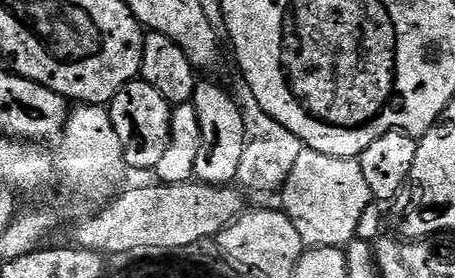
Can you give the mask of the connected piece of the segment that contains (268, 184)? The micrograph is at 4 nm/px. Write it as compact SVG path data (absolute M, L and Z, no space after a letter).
M236 75L231 91L239 110L242 112L242 124L245 126L245 149L241 154L236 181L249 190L257 192L280 191L290 176L291 170L301 154L304 145L284 125L278 124L257 101L253 88L243 75Z

